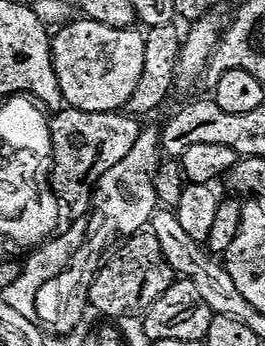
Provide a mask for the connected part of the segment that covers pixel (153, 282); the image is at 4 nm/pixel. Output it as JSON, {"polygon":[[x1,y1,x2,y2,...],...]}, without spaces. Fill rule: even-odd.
{"polygon":[[143,228,129,235,125,241,113,251,114,255,111,253,101,263,90,285,89,309,99,310,106,320,141,315,169,288,172,281,172,271,160,250,160,243,149,229]]}

